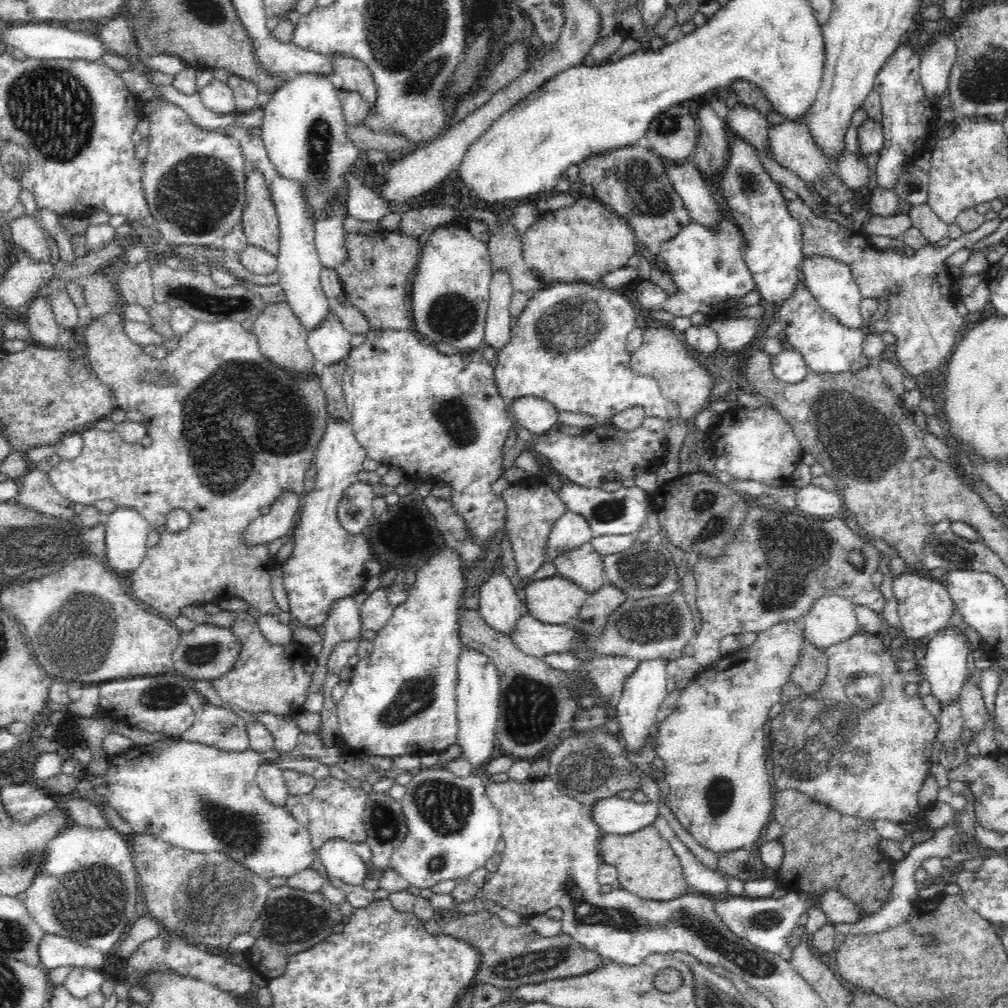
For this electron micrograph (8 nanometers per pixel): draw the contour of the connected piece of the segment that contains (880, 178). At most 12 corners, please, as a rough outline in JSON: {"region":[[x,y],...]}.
{"region":[[898,46],[873,86],[884,138],[877,186],[893,191],[939,122],[917,47]]}

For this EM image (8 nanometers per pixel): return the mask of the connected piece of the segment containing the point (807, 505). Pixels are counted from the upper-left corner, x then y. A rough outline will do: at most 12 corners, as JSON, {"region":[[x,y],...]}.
{"region":[[812,483],[797,489],[796,511],[840,518],[843,497]]}

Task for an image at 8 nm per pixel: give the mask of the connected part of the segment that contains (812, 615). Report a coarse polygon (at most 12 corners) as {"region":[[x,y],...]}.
{"region":[[824,595],[801,620],[821,650],[858,632],[855,606]]}

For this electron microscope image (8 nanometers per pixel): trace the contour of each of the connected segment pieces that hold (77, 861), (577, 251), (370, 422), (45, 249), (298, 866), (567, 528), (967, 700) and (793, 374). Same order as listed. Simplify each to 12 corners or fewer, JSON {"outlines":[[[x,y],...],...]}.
{"outlines":[[[74,824],[26,890],[47,934],[107,955],[140,895],[124,835]],[[586,196],[542,213],[519,244],[543,282],[596,284],[638,239]],[[370,330],[344,358],[358,445],[452,486],[468,540],[513,422],[480,352]],[[36,215],[8,219],[12,242],[50,262],[49,236]],[[168,737],[90,776],[132,827],[260,878],[319,858],[264,756]],[[566,510],[551,528],[543,562],[594,537],[581,514]],[[965,680],[958,702],[973,736],[984,730],[988,711],[981,690]],[[797,349],[772,356],[774,379],[801,382],[809,374]]]}

